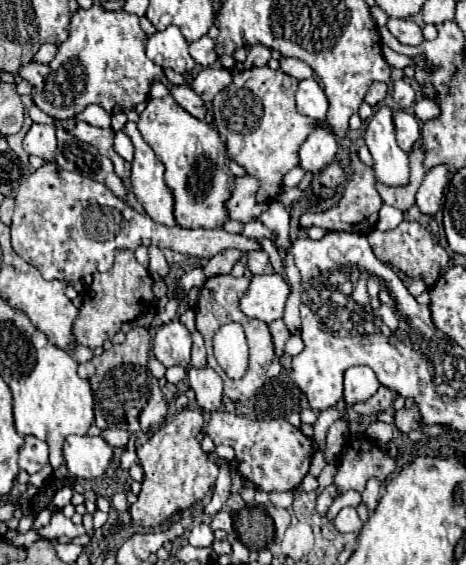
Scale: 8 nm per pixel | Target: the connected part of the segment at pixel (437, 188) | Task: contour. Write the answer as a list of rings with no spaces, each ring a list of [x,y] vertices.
[[[444,165],[432,167],[426,173],[426,177],[416,193],[416,205],[420,207],[420,211],[424,215],[434,215],[440,209],[446,183],[448,183],[448,169]]]

